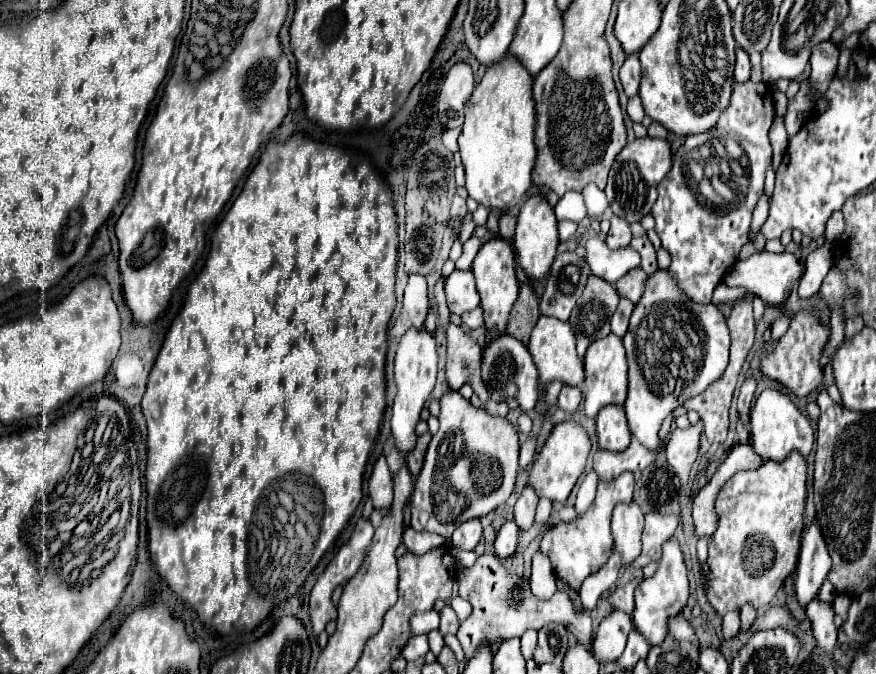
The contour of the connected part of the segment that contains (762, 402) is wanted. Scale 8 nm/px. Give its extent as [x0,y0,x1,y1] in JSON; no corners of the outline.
[750,389,814,461]

